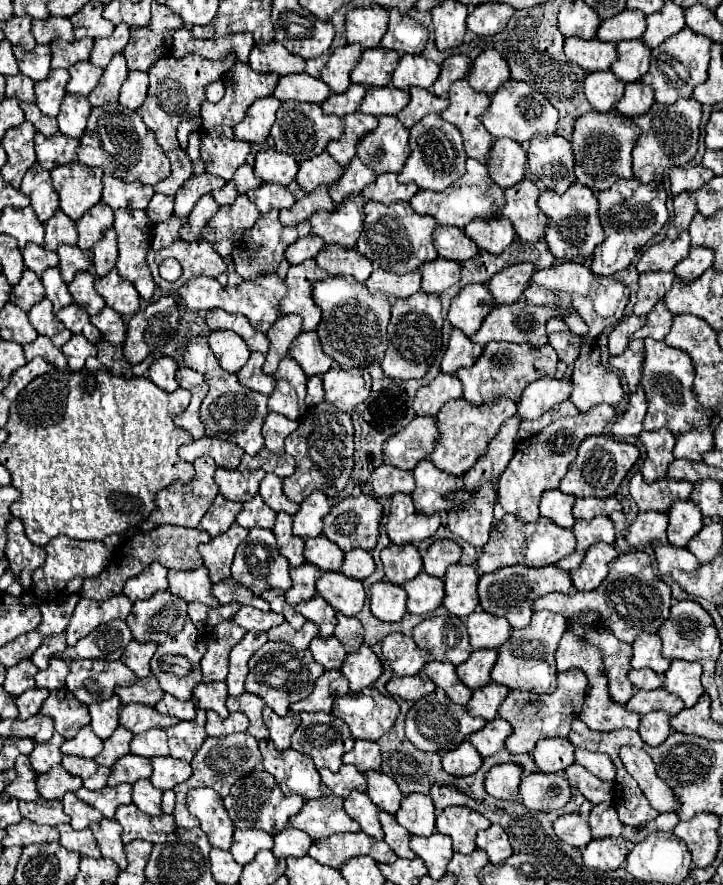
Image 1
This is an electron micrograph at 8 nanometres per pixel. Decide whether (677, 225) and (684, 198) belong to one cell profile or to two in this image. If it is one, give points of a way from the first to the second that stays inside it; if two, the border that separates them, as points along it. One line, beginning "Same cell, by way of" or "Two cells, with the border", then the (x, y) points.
Same cell, by way of (686, 212)

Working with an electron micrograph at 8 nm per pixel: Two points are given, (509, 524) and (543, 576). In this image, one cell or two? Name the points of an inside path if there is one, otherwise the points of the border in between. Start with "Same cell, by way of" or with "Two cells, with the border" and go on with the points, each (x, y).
Two cells, with the border (480, 575), (493, 573), (494, 571), (501, 569), (502, 567), (509, 567), (514, 565), (523, 565), (526, 567), (535, 568), (555, 565)

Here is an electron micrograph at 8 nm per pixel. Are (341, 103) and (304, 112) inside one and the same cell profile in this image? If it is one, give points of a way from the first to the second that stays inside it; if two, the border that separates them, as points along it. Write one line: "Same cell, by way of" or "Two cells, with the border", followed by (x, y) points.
Two cells, with the border (321, 104), (321, 110), (323, 110), (325, 114), (334, 114), (338, 117), (343, 118)

